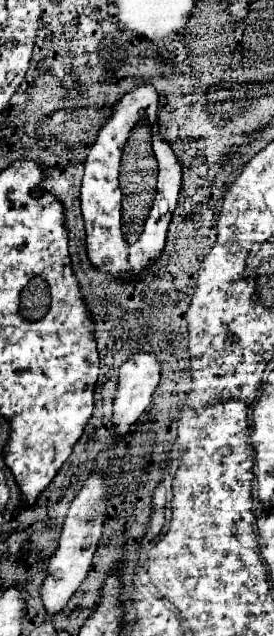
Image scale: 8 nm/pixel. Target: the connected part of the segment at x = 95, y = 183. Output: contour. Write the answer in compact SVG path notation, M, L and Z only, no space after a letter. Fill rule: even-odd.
M152 84L134 86L118 102L112 104L110 116L102 124L96 142L86 158L86 170L82 178L82 216L86 224L86 248L88 258L96 268L110 272L114 276L124 276L128 272L138 272L146 268L164 248L166 232L172 212L178 202L178 192L182 184L180 162L170 148L170 142L158 134L158 102L160 96ZM142 208L148 208L144 220L138 220Z

